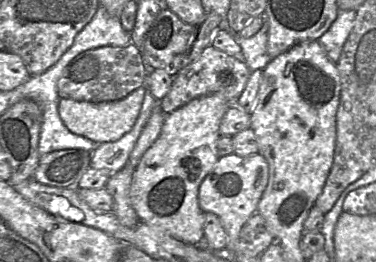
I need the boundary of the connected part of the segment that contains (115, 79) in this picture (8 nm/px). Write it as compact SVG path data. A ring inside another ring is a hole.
M132 43L127 47L101 47L88 50L73 59L63 70L57 82L60 99L92 103L111 102L125 98L134 90L145 86L149 72L140 50Z

